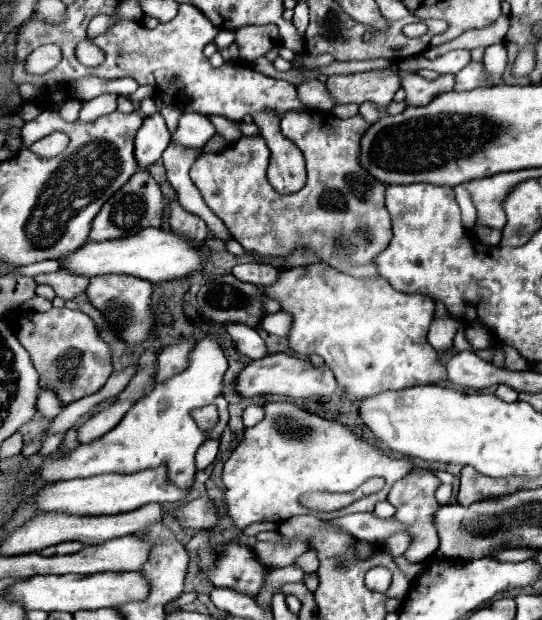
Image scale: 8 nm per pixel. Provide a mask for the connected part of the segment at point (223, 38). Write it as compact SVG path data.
M221 29L217 36L214 39L214 43L216 44L218 50L227 47L228 45L232 44L235 40L235 32Z

